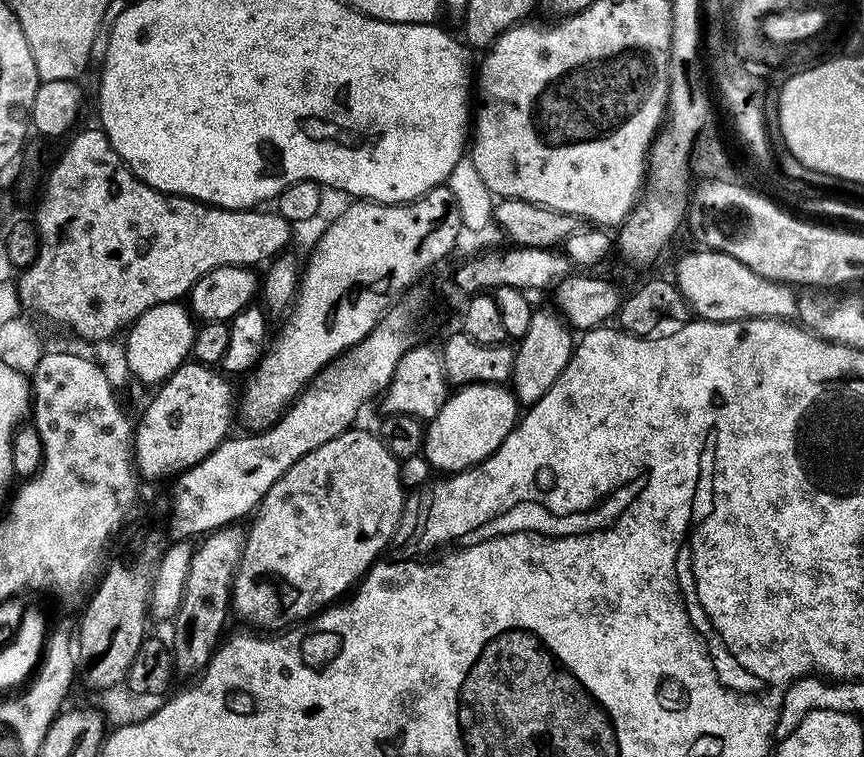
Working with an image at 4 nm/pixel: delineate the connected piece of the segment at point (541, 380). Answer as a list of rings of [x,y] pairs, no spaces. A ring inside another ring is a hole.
[[[555,310],[549,312],[533,311],[530,318],[530,330],[515,345],[516,357],[510,387],[516,393],[516,399],[521,405],[531,406],[538,403],[542,394],[558,382],[562,370],[572,357],[574,347],[574,332],[567,320]]]

